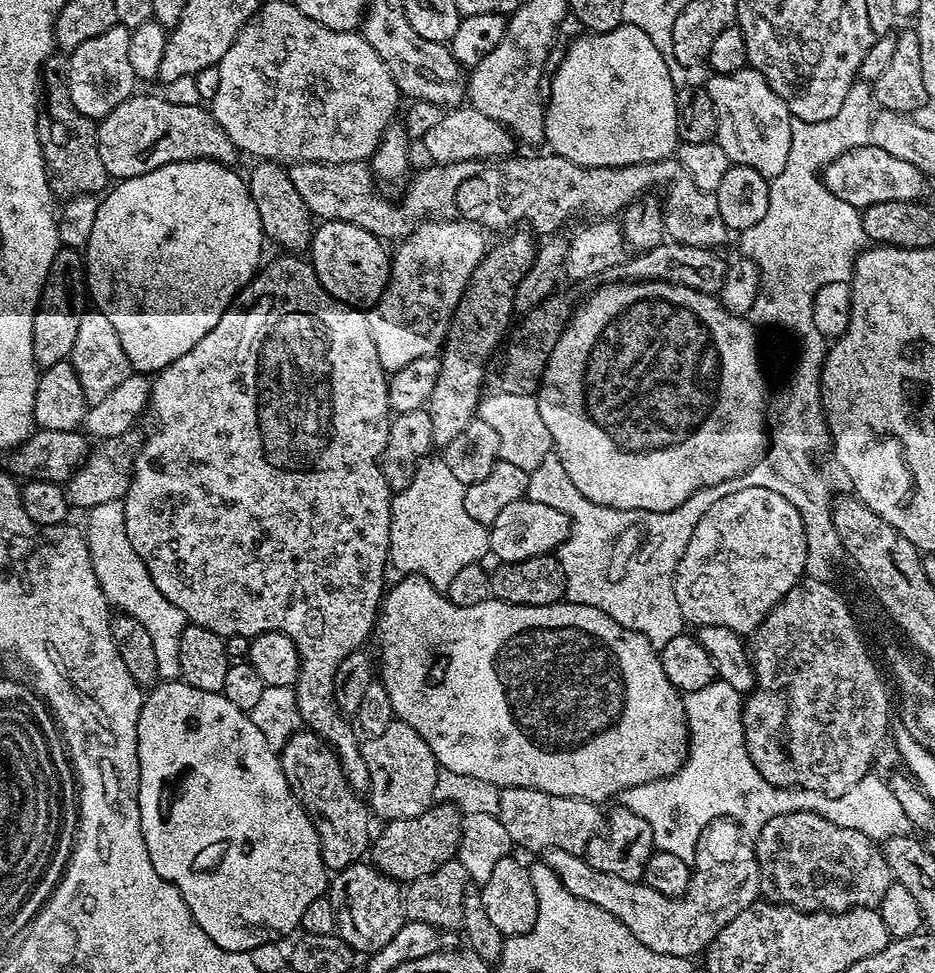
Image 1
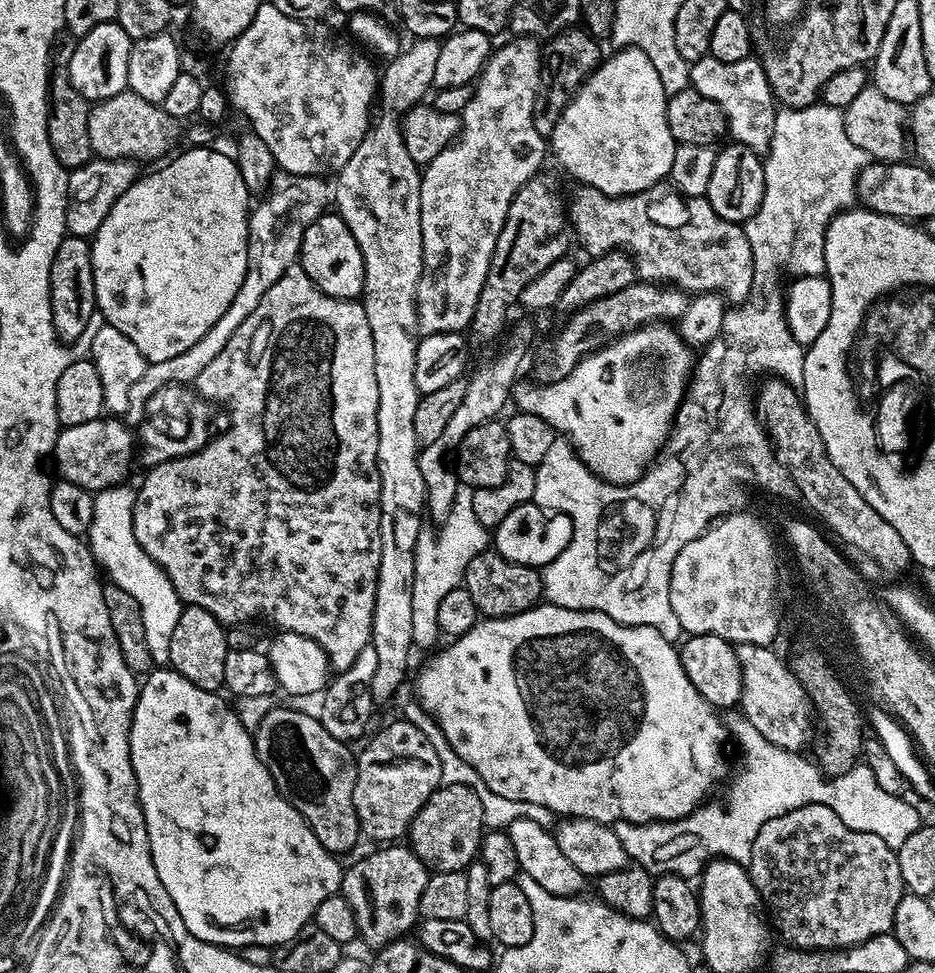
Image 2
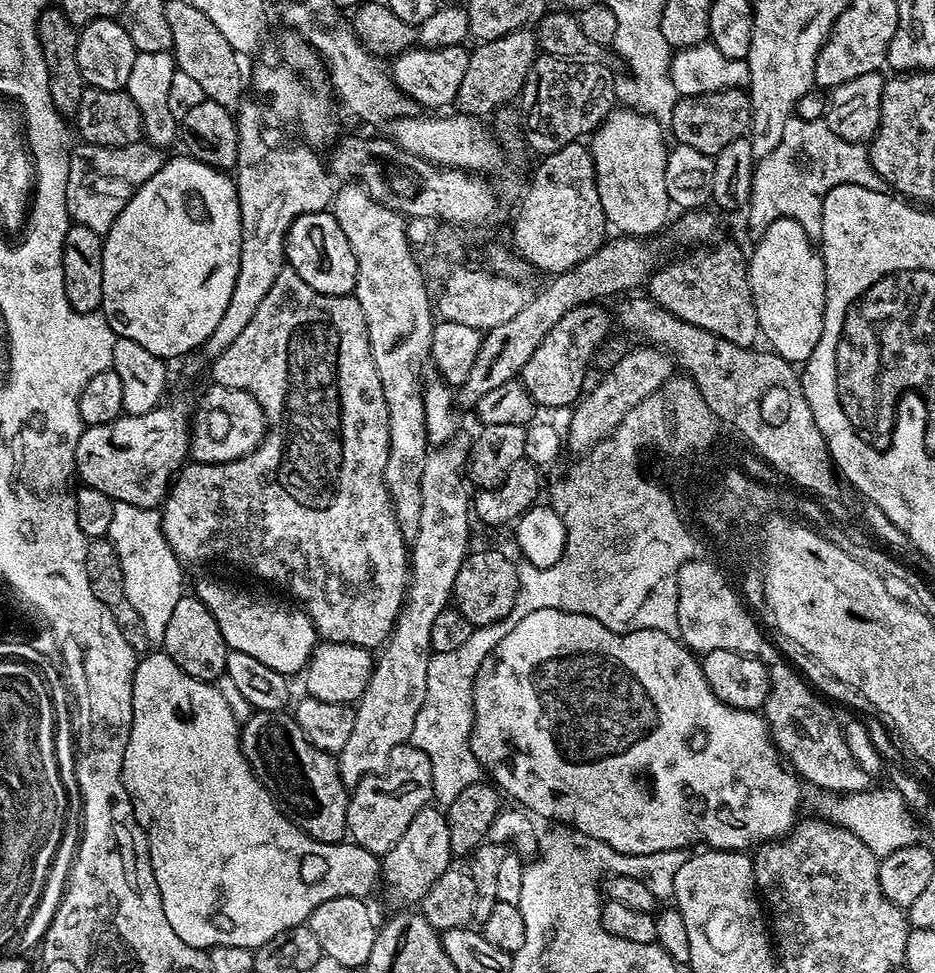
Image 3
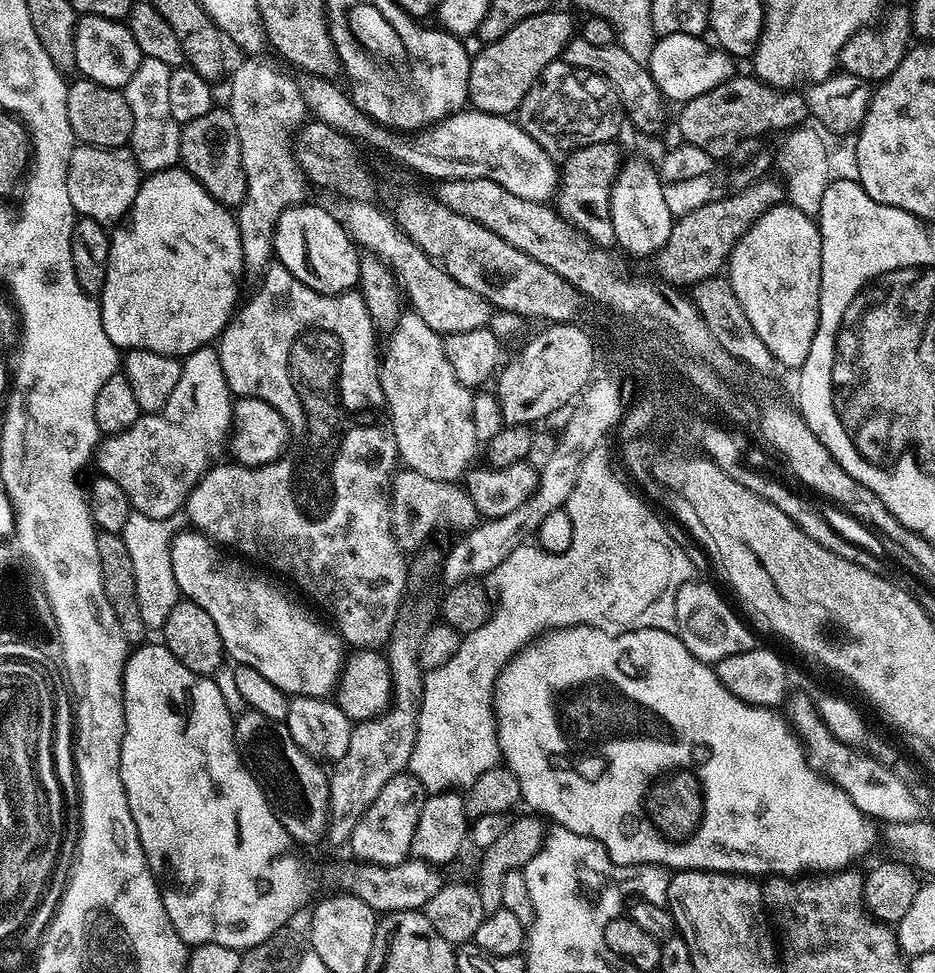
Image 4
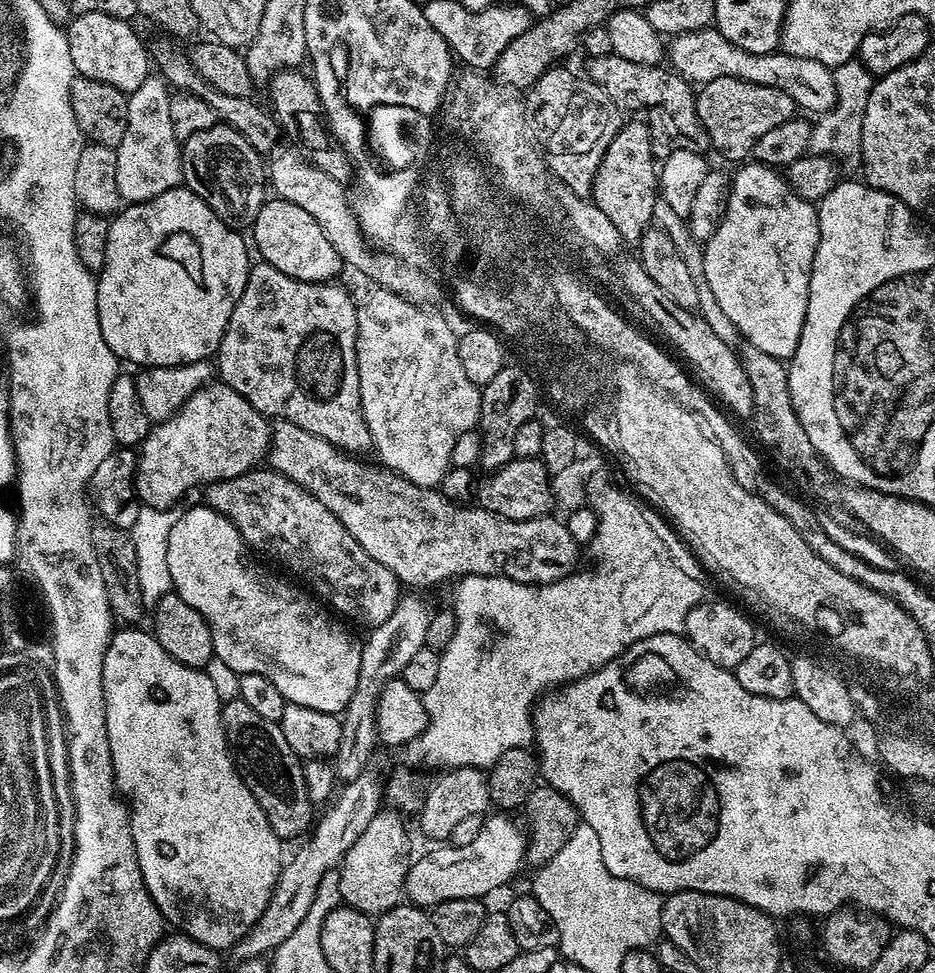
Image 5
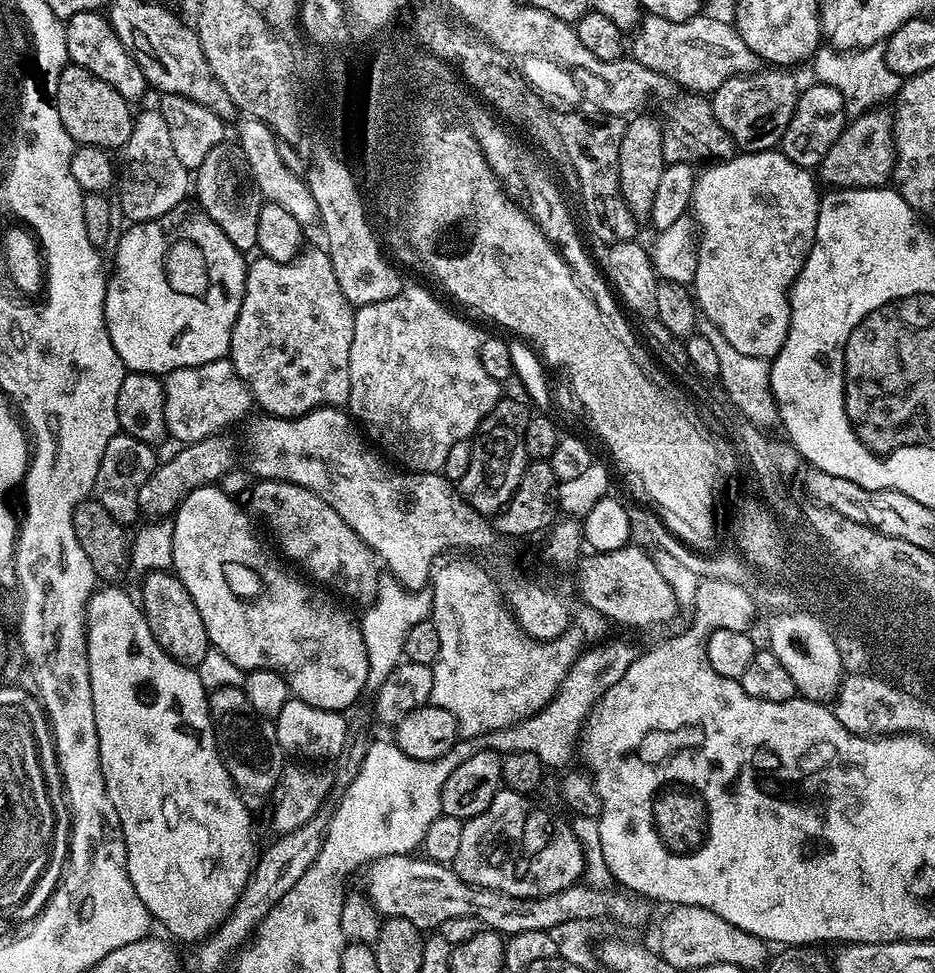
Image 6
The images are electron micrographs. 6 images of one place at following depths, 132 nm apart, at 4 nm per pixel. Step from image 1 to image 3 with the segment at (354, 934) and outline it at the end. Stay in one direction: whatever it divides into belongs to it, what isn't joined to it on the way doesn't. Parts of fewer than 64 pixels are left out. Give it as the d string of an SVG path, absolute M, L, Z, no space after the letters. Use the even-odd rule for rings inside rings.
M436 806L418 810L418 814L414 814L414 822L410 822L406 834L402 834L402 838L398 838L398 842L394 842L394 846L382 857L380 862L380 874L383 883L385 885L388 883L389 902L400 904L396 906L419 905L420 900L426 894L426 890L430 890L430 886L434 886L434 882L438 882L438 878L442 878L444 871L453 867L453 864L454 857L450 846L450 826L447 815Z

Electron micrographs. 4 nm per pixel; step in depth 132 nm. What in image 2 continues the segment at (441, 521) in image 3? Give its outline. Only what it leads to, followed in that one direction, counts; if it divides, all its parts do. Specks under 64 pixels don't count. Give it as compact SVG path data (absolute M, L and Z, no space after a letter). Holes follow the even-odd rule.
M520 324L512 333L507 333L508 341L504 344L504 349L493 358L489 364L484 364L473 376L467 377L468 386L466 388L466 398L462 398L458 410L454 410L454 415L450 417L450 422L446 422L446 430L435 442L423 445L420 450L420 469L422 470L422 482L426 493L426 512L429 517L434 516L436 520L446 518L448 511L452 508L452 503L458 498L458 481L453 472L453 465L450 457L456 451L456 447L462 442L466 434L479 424L488 421L495 421L508 404L508 399L512 396L512 387L516 384L516 379L520 376L520 367L524 364L524 359L528 356L528 347L532 344L532 328L528 324Z

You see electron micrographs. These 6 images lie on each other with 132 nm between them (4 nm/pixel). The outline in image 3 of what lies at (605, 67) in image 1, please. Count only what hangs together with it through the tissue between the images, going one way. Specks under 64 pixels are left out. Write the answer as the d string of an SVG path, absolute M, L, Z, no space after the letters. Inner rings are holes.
M616 108L601 121L590 138L594 158L598 198L602 202L604 219L626 236L652 238L670 220L670 201L666 194L666 158L663 127L655 119L628 108Z

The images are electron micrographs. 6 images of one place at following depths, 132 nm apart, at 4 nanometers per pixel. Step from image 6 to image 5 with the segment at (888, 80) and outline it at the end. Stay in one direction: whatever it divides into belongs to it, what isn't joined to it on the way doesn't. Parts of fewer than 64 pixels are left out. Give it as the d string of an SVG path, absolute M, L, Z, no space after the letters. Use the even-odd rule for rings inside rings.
M853 58L839 64L834 70L836 78L836 105L831 112L819 117L820 124L811 125L809 149L820 156L829 156L832 160L844 164L856 164L862 146L862 118L866 114L866 102L872 93L874 77L867 72L859 59Z

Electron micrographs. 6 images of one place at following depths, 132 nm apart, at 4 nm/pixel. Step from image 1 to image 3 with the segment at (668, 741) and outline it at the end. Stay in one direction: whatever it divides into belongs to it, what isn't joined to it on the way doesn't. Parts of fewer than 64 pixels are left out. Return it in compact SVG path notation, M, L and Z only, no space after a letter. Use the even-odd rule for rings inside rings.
M573 612L526 614L525 620L512 629L512 635L498 642L487 660L482 662L472 697L472 753L474 758L478 758L481 769L493 776L491 783L502 790L505 797L513 796L520 803L517 805L523 806L529 813L552 820L548 822L571 826L581 836L598 838L611 851L625 858L662 850L688 850L693 846L707 846L721 852L752 850L768 843L770 838L783 837L797 823L796 811L800 808L802 781L787 763L782 762L763 715L730 708L716 697L706 682L700 660L677 637L664 636L658 630L634 630L630 634L611 632L602 626L602 622Z

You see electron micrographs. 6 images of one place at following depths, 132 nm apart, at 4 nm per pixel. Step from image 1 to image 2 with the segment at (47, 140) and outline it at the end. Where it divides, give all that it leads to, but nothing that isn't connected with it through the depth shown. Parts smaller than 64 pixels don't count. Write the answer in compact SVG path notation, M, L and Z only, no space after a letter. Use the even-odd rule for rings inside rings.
M67 31L59 32L52 39L50 53L50 76L48 85L48 133L50 134L50 146L62 162L62 166L69 170L80 168L86 162L94 159L94 153L90 146L90 122L88 121L88 109L90 102L68 80L70 78L70 58L74 58L77 37Z

